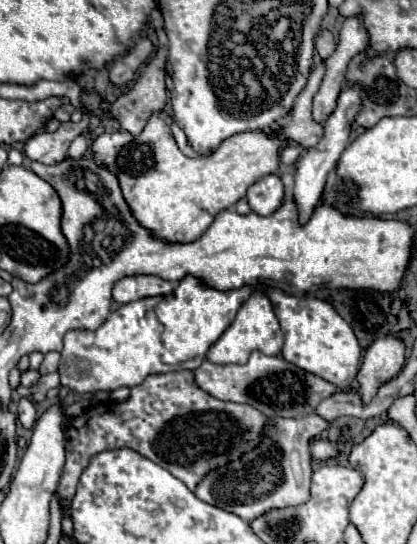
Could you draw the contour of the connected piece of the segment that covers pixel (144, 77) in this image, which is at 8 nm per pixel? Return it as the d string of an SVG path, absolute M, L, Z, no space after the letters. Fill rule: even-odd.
M158 29L156 35L158 35L156 55L148 61L148 65L142 67L140 77L136 79L136 83L110 105L110 115L120 123L122 129L126 129L130 133L140 133L144 129L148 117L152 113L158 113L166 105L166 87L164 87L166 71L164 71L164 63L166 63L166 57L168 57L168 39L166 39L166 33L162 29Z

